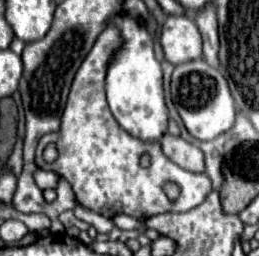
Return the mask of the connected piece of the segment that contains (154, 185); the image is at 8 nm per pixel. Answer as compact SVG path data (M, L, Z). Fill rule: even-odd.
M109 24L99 34L95 46L91 48L87 58L79 66L79 72L75 74L69 100L63 112L61 128L59 132L45 134L39 140L35 162L41 170L51 170L63 176L71 184L77 204L107 218L115 218L117 214L127 214L137 220L147 220L163 212L187 212L199 206L211 192L211 180L207 178L207 174L193 174L189 170L175 166L163 154L159 142L139 142L137 138L131 138L125 130L119 128L113 114L109 112L103 88L105 74L113 56L119 52L121 44L123 36L115 24ZM47 144L57 144L59 156L55 162L43 160L43 150ZM143 154L151 156L149 168L141 168L139 164L139 158ZM167 180L179 184L181 194L177 200L169 200L165 196L163 182Z

